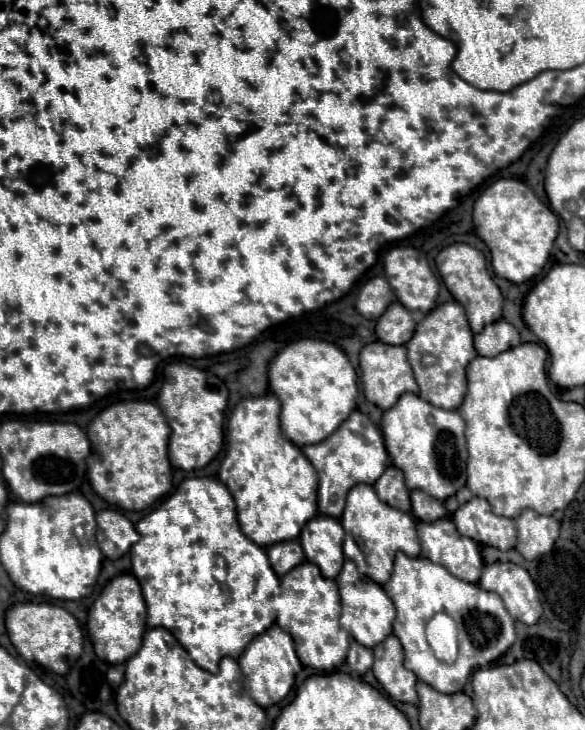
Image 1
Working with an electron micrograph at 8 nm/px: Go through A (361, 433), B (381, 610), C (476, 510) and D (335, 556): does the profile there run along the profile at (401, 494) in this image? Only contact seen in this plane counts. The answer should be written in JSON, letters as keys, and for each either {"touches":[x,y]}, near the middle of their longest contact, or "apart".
{"A":{"touches":[381,473]},"B":"apart","C":"apart","D":"apart"}

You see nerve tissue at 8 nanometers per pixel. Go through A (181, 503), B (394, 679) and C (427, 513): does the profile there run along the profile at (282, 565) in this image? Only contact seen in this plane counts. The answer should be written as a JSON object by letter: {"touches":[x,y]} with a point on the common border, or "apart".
{"A":{"touches":[270,563]},"B":"apart","C":"apart"}

